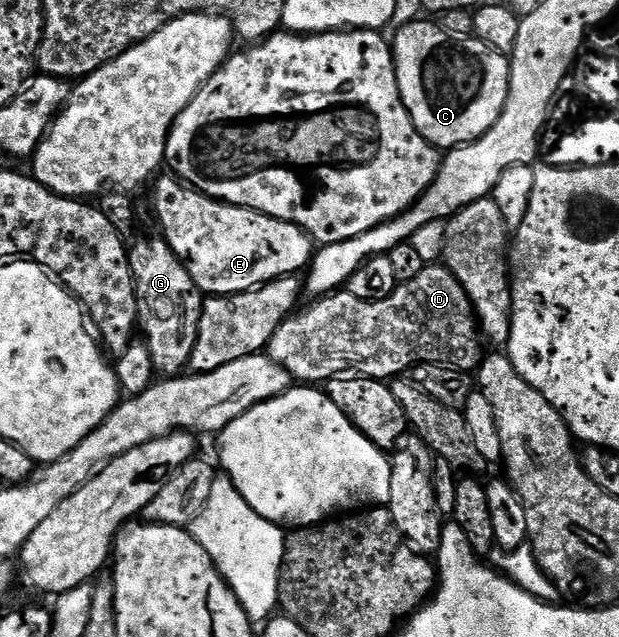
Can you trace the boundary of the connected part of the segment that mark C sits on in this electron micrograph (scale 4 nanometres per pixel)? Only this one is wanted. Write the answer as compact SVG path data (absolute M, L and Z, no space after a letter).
M437 22L406 23L392 35L400 97L418 132L434 147L475 143L500 117L508 97L510 61L476 38L448 37Z

